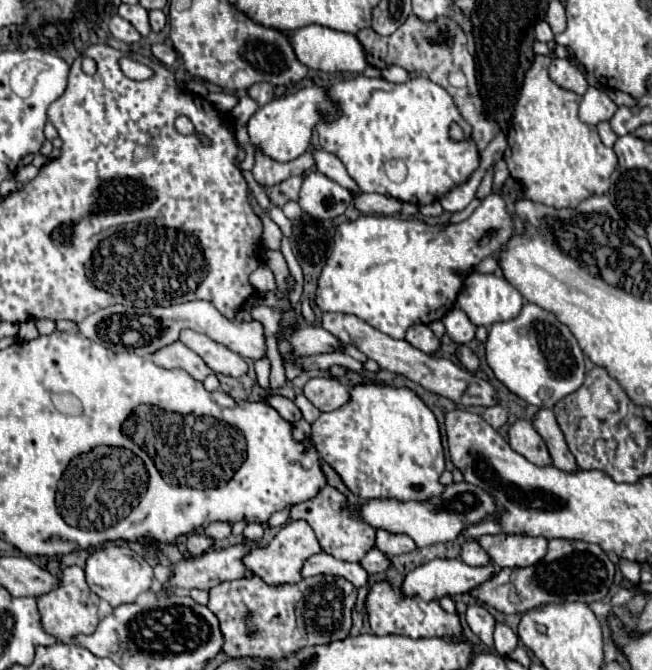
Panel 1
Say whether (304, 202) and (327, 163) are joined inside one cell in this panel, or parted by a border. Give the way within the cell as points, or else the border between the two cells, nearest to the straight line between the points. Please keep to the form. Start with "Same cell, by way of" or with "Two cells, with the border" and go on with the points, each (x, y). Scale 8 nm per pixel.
Two cells, with the border (314, 169), (317, 169), (321, 174), (339, 184), (339, 186), (346, 188), (354, 197)

